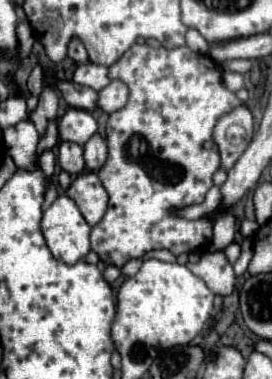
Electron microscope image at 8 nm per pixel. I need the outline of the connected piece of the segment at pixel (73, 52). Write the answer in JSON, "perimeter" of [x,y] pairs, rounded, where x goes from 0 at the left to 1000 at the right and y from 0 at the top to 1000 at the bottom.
{"perimeter":[[[265,106],[257,111],[257,127],[250,127],[250,148],[279,164],[279,169],[324,169],[331,158],[324,158],[324,142],[316,142],[316,127],[301,121],[301,111],[294,106]]]}

